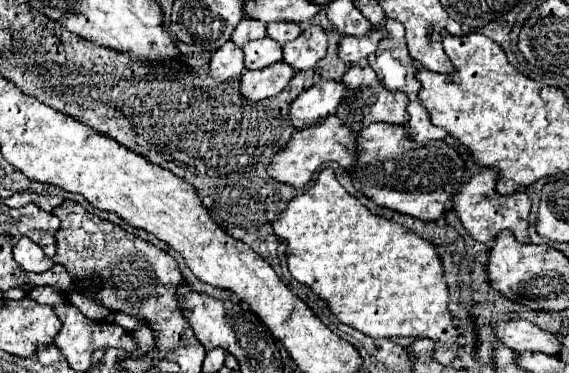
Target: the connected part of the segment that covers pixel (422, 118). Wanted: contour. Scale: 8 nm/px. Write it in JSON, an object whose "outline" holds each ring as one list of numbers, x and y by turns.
{"outline":[[419,101,409,103,407,107,409,113,409,123,407,123,407,133,411,139,415,141,433,141,433,139,445,139,447,133,441,127,431,125,429,121,429,113,425,111,425,107]]}

